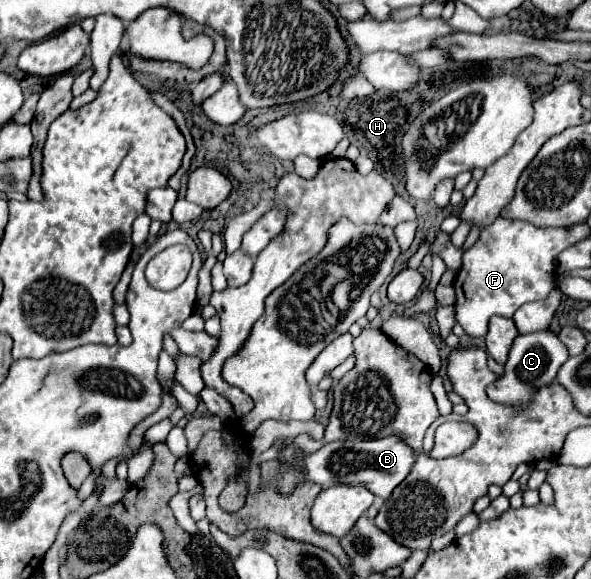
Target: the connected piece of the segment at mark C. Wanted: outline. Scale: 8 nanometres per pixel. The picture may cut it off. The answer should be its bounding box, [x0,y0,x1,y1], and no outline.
[487,329,569,407]

